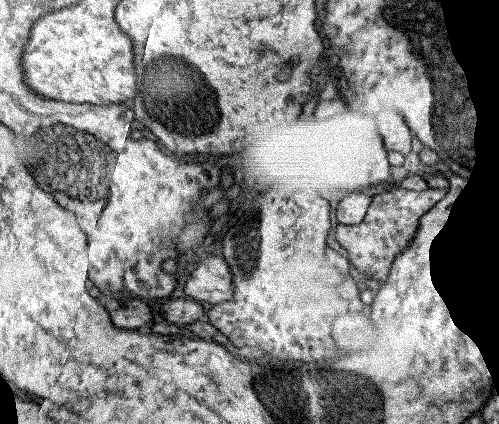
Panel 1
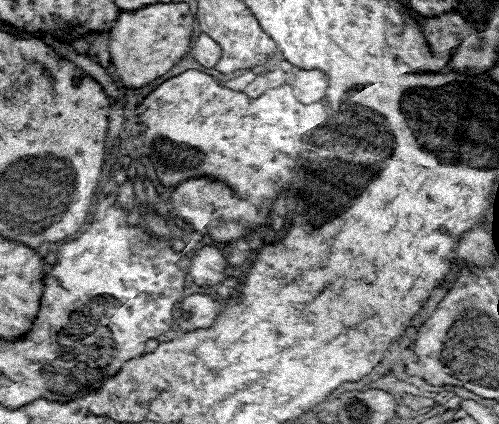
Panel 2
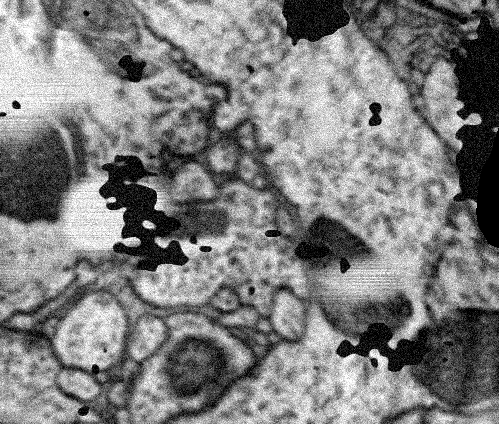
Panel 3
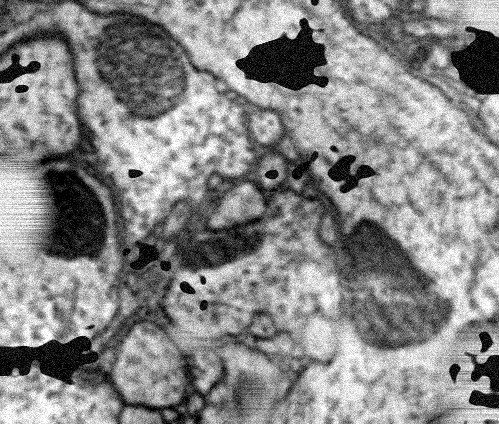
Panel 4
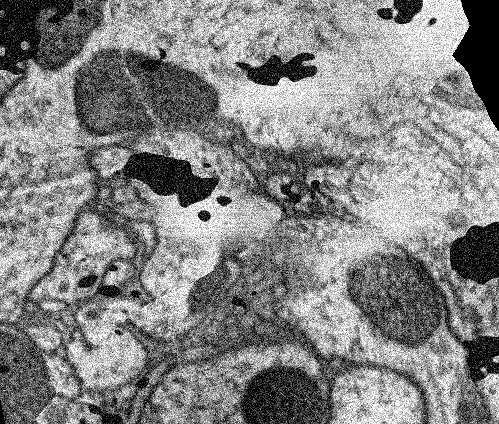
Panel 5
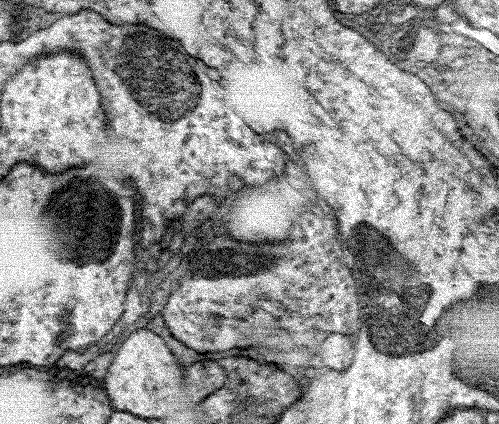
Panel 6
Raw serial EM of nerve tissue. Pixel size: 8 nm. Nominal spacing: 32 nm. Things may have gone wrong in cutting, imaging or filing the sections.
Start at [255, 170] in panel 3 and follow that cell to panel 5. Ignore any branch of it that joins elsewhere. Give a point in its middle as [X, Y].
[255, 163]

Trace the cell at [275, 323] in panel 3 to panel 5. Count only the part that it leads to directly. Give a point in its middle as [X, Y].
[113, 161]

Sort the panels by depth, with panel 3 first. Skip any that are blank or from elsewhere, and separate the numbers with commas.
3, 4, 6, 1, 2, 5

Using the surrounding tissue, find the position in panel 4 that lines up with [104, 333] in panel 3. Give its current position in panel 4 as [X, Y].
[160, 365]

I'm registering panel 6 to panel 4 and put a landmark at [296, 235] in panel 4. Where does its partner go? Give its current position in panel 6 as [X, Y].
[320, 260]

